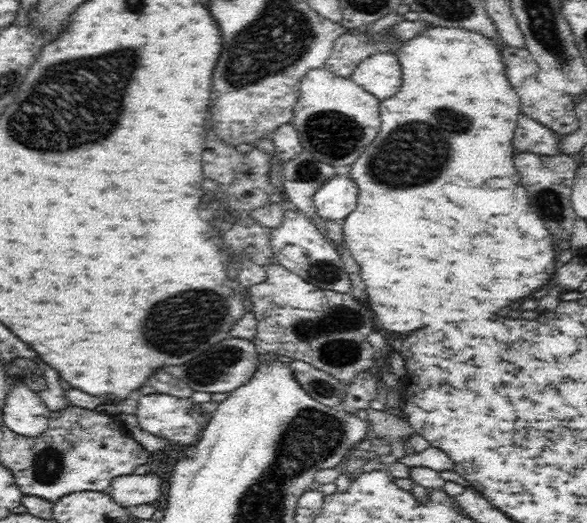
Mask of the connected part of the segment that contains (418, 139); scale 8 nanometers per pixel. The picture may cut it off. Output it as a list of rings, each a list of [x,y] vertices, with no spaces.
[[[429,25],[422,34],[405,41],[396,56],[401,65],[402,86],[400,90],[380,103],[381,129],[364,152],[351,164],[350,179],[358,187],[356,209],[344,219],[343,240],[346,249],[356,258],[362,268],[362,280],[368,286],[368,296],[372,302],[372,310],[378,316],[378,322],[392,332],[412,332],[422,326],[432,328],[452,328],[460,326],[466,318],[476,318],[480,314],[496,312],[502,306],[532,294],[534,290],[548,284],[554,276],[554,244],[550,232],[542,224],[542,220],[532,212],[528,204],[526,188],[520,182],[518,169],[512,162],[516,150],[512,150],[517,120],[521,113],[521,102],[506,75],[506,67],[501,57],[502,45],[479,32],[464,28],[446,28]]]

